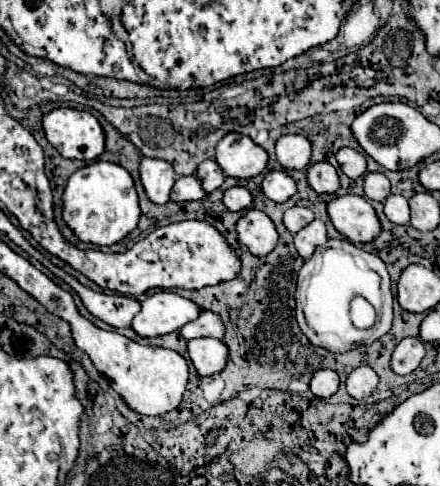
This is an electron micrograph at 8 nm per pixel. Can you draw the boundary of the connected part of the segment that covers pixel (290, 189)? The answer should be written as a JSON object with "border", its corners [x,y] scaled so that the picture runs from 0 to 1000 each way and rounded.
{"border":[[[611,352],[598,368],[598,397],[625,418],[648,418],[670,393],[670,372],[648,352]]]}

